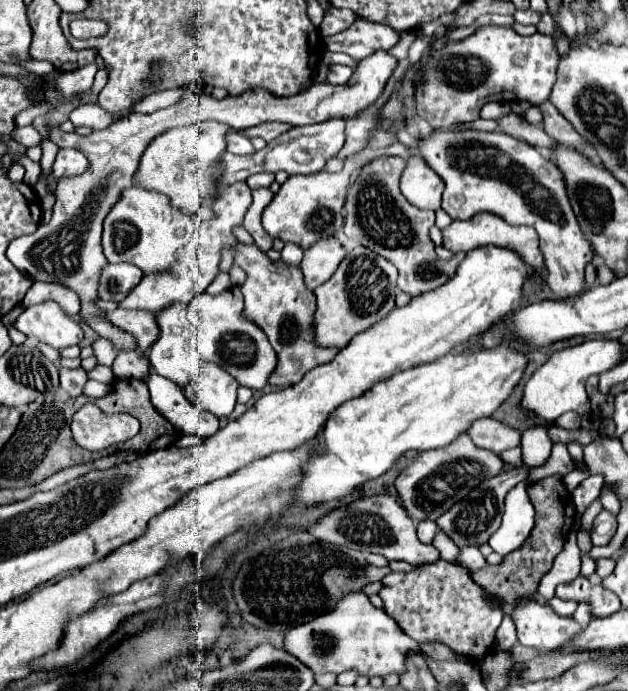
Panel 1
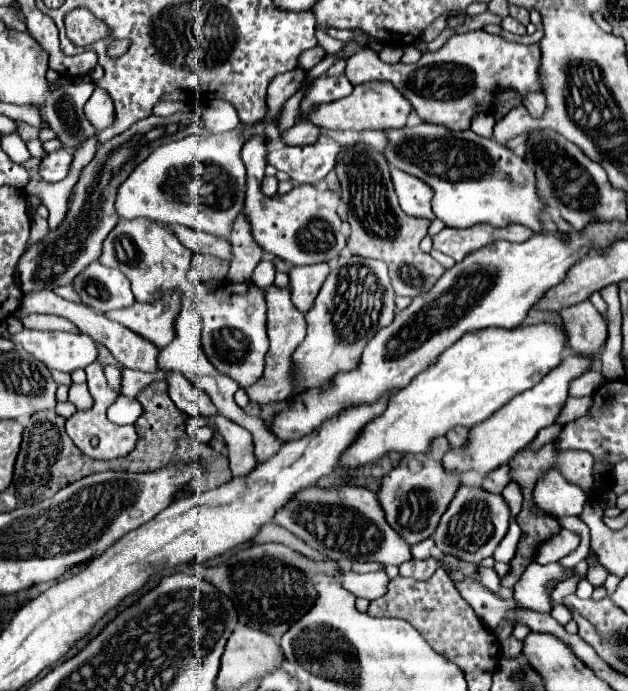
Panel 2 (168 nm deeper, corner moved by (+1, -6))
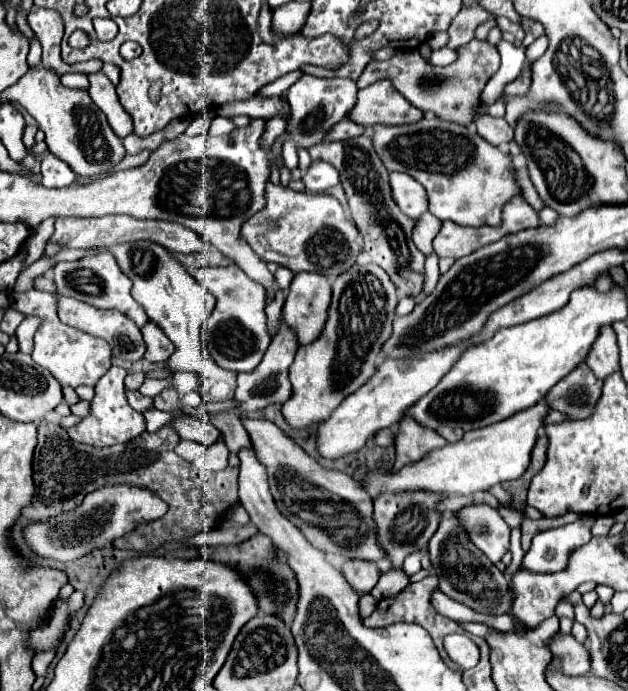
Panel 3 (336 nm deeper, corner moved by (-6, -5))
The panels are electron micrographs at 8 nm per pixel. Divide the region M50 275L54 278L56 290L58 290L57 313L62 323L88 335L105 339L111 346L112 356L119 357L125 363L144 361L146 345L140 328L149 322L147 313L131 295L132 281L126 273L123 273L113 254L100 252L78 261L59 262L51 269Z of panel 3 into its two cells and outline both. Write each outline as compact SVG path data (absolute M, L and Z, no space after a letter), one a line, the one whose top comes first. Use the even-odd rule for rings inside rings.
M100 252L78 261L59 262L51 269L50 275L54 278L58 295L83 301L97 309L120 311L123 316L132 319L136 327L142 328L149 322L143 307L131 295L131 279L123 273L113 254Z
M58 295L57 313L60 321L65 325L79 329L88 335L105 339L111 346L112 356L119 357L120 360L129 364L144 361L146 345L143 342L140 327L136 327L134 321L123 316L120 311L97 309L83 301Z

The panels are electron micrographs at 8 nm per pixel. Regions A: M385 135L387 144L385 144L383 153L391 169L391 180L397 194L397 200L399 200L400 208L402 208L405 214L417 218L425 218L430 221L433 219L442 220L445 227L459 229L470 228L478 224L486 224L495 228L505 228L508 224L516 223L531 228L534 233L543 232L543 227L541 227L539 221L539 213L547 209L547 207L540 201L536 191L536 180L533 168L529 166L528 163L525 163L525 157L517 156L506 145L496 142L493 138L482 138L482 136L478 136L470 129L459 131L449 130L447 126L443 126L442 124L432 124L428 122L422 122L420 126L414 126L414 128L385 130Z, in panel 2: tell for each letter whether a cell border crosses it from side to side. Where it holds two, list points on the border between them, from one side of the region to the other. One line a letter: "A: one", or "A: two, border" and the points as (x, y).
A: two, border (390, 168), (392, 166), (414, 175), (431, 189), (430, 207), (435, 218)

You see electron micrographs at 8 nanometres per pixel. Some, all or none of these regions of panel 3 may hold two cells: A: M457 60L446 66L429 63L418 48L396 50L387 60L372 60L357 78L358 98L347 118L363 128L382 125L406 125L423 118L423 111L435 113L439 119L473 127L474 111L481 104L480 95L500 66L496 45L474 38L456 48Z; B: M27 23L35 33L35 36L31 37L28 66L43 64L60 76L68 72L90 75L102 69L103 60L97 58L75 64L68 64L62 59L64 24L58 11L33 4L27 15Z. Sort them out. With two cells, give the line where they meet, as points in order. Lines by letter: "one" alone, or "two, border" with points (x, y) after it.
A: two, border (358, 89), (370, 85), (380, 78), (386, 78), (413, 105), (422, 111)
B: two, border (35, 35), (41, 47), (42, 63)

